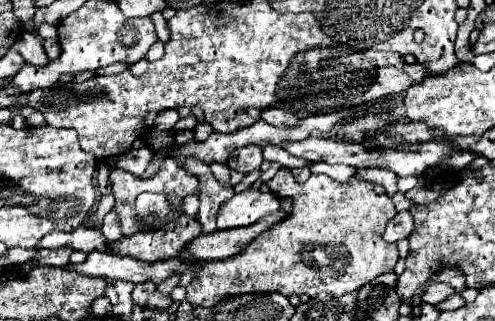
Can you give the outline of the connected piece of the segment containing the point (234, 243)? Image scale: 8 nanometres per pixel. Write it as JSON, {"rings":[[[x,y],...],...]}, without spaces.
{"rings":[[[283,211],[275,213],[275,217],[265,217],[263,221],[257,221],[255,225],[241,227],[241,229],[227,229],[227,231],[213,231],[213,233],[201,233],[195,237],[185,251],[191,253],[197,261],[211,261],[211,259],[227,259],[239,251],[243,251],[243,245],[247,245],[253,237],[257,237],[261,231],[269,229],[273,223],[279,223],[285,217]]]}

